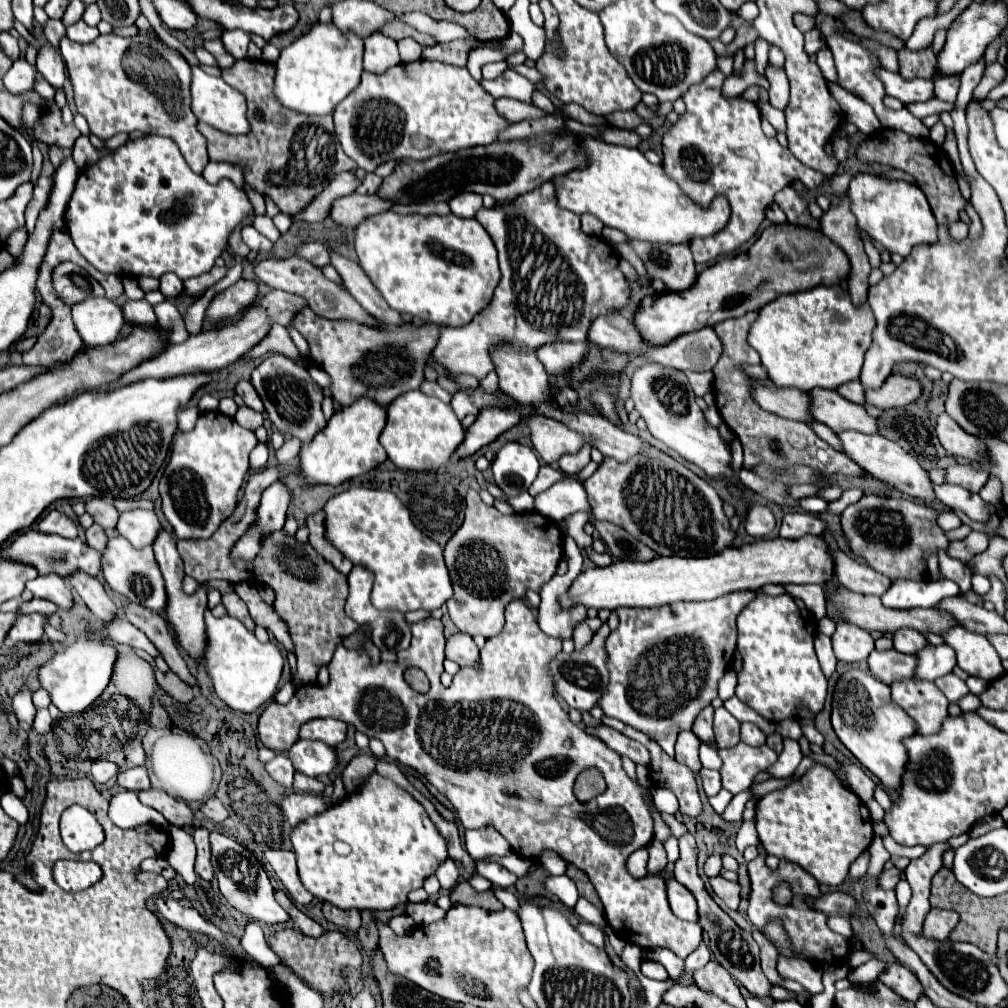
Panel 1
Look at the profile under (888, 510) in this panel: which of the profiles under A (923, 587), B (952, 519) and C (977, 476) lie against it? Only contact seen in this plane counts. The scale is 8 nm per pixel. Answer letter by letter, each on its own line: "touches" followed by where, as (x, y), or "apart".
A: touches (909, 579)
B: touches (937, 522)
C: apart

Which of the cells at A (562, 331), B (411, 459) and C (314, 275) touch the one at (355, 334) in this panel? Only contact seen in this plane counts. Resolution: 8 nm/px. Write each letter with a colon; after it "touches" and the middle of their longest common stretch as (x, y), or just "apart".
A: touches (437, 340)
B: touches (402, 394)
C: touches (341, 319)

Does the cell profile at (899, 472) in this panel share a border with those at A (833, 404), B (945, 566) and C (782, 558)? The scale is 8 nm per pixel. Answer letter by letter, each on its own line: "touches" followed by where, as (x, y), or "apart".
A: touches (857, 431)
B: apart
C: apart

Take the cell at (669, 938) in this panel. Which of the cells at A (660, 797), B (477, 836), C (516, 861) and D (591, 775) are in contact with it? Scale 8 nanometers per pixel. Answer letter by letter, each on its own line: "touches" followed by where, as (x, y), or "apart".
A: touches (654, 805)
B: touches (496, 830)
C: touches (523, 855)
D: touches (577, 776)

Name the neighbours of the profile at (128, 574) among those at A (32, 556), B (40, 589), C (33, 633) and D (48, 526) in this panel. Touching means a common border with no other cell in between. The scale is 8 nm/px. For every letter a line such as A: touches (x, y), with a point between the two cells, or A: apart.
A: touches (100, 560)
B: apart
C: apart
D: apart

